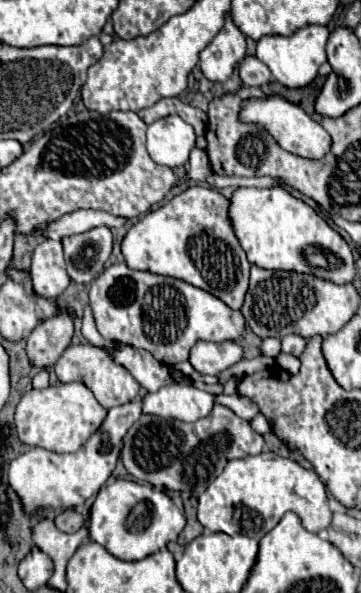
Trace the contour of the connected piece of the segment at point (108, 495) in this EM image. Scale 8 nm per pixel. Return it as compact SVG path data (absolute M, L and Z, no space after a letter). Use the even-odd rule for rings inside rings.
M116 479L112 485L106 485L104 489L100 489L92 503L90 519L88 519L88 529L92 539L122 561L138 561L164 549L168 541L174 541L180 535L184 525L186 525L184 513L172 503L172 499L166 493L154 491L150 485L140 485L128 479ZM142 501L152 505L152 513L148 513L150 515L148 527L144 531L134 533L128 527L128 515Z

